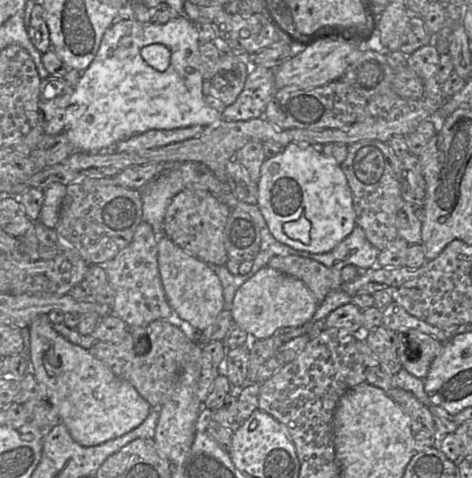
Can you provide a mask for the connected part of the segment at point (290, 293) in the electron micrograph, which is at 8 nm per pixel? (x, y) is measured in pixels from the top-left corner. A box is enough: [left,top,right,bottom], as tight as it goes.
[230,266,318,341]

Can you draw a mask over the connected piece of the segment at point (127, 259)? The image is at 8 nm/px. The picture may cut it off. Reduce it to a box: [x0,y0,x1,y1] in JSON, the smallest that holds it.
[101,221,173,326]

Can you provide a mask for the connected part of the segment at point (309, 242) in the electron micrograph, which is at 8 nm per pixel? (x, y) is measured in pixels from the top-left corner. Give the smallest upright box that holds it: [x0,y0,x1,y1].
[257,142,356,254]

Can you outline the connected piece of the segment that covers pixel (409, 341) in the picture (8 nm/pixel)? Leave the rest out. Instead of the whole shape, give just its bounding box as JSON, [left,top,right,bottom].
[396,329,444,380]

